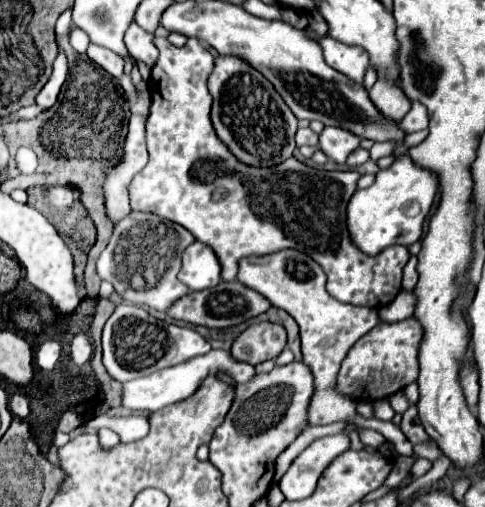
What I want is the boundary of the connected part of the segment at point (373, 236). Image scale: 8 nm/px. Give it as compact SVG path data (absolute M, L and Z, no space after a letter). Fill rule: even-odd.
M399 146L395 150L395 156L395 164L387 170L381 170L375 176L373 186L357 190L347 208L347 228L351 242L367 256L377 256L379 252L395 244L411 246L413 242L417 242L423 232L425 216L431 210L431 204L439 190L437 176L415 166L407 158L405 146Z

